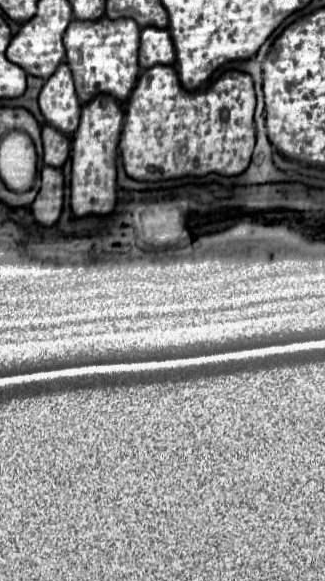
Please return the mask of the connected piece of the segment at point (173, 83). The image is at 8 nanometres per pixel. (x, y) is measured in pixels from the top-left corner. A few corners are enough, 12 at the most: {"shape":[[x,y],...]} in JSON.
{"shape":[[230,70],[186,92],[138,78],[119,150],[142,182],[238,176],[254,150],[254,84]]}

